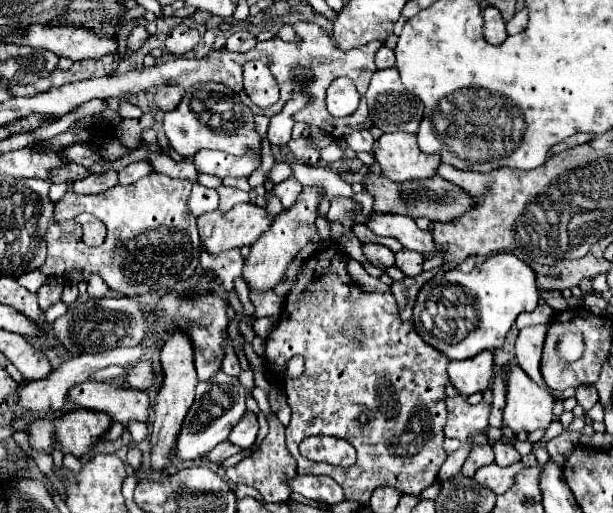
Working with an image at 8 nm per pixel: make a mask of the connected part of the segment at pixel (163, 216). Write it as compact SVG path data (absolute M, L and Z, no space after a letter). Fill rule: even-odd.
M150 172L130 186L114 186L102 194L76 194L74 182L66 182L68 190L62 200L54 204L54 224L48 226L44 236L47 256L40 268L46 276L64 276L68 272L82 272L86 280L98 274L114 292L124 296L142 296L158 290L172 290L176 282L194 274L200 260L200 236L196 218L188 210L188 196L192 190L190 180L174 180L166 174ZM80 212L94 214L106 224L106 240L90 248L82 242L74 216Z

